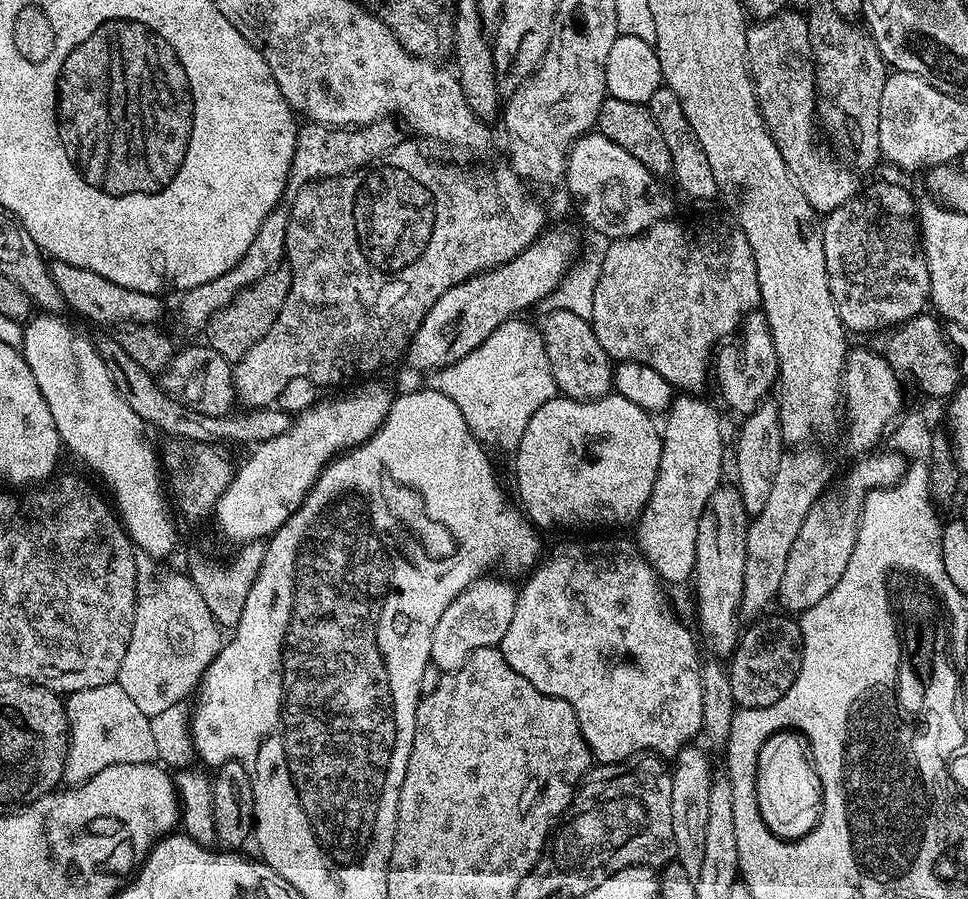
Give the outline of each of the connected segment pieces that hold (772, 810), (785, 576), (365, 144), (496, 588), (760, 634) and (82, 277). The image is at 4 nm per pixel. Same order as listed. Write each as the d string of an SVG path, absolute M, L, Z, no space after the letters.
M795 731L774 733L762 746L758 754L756 793L766 826L781 840L800 839L820 819L820 779L805 741Z
M878 451L861 455L857 459L860 461L845 474L840 484L840 496L824 494L814 502L814 506L810 506L810 514L806 514L806 522L802 522L802 530L798 530L794 546L790 546L790 558L786 558L786 570L782 574L778 597L778 604L784 607L781 609L792 614L810 610L810 606L826 598L842 574L846 574L846 562L850 562L850 554L854 554L854 542L858 538L866 494L876 488L889 488L897 484L904 478L904 472L909 466L909 461L895 451Z
M392 118L375 120L373 124L354 128L332 128L328 124L311 122L305 125L305 128L303 125L296 134L291 175L305 176L303 179L308 182L326 180L334 176L347 176L349 172L365 168L370 162L382 158L382 154L394 150L394 146L402 140L401 125Z
M492 574L474 580L469 588L464 588L462 594L458 594L458 598L454 598L450 606L446 606L442 618L438 618L438 626L434 626L434 634L430 638L431 667L439 668L441 673L457 672L466 662L466 658L474 654L474 650L499 645L502 634L506 634L506 629L510 626L510 618L514 618L517 591L517 585L507 584L504 580L495 580Z
M789 615L767 616L747 625L728 662L731 693L737 707L762 709L785 696L801 668L804 639L799 623Z
M52 260L50 267L58 290L62 290L65 305L96 324L155 325L164 316L164 304L160 301L163 299L159 295L151 296L142 294L138 290L126 290L126 286L118 286L110 282L110 278L102 278L102 274L94 274L94 270L82 270L78 266L70 266L61 260Z

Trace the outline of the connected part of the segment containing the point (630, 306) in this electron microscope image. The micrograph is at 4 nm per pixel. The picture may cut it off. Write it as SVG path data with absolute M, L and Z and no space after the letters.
M669 218L650 226L639 236L624 236L621 240L611 241L609 249L606 251L605 262L602 264L601 277L598 278L597 288L594 290L593 314L590 323L598 342L602 342L602 350L606 350L606 354L611 356L613 361L633 360L639 364L645 364L658 370L658 374L662 374L662 378L666 378L672 383L673 389L700 394L704 392L702 391L704 383L707 380L709 383L710 380L710 365L714 360L714 349L721 342L727 341L731 337L728 335L732 331L733 335L743 325L744 319L759 308L758 266L754 262L754 250L750 250L750 242L740 229L739 224L729 222L729 224L708 224L705 228L684 229L676 221L676 218Z

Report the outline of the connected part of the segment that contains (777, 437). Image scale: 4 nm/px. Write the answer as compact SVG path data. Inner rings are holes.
M766 398L753 412L743 417L744 425L736 436L736 477L740 497L749 517L762 514L762 506L774 487L774 474L778 474L778 462L782 462L786 445L780 425L780 406L775 399Z

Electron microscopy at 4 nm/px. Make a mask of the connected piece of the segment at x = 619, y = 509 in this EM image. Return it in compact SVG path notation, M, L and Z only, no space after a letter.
M558 394L546 406L538 406L534 410L534 418L526 422L526 430L522 434L522 442L518 442L514 459L516 459L516 488L520 491L519 503L529 520L537 529L552 528L555 524L576 524L585 520L588 524L629 524L635 525L643 514L647 500L651 496L657 472L659 472L659 458L662 457L661 429L655 424L653 417L642 410L642 406L634 406L630 398L622 398L615 394L600 396L596 400L571 400L568 396Z

